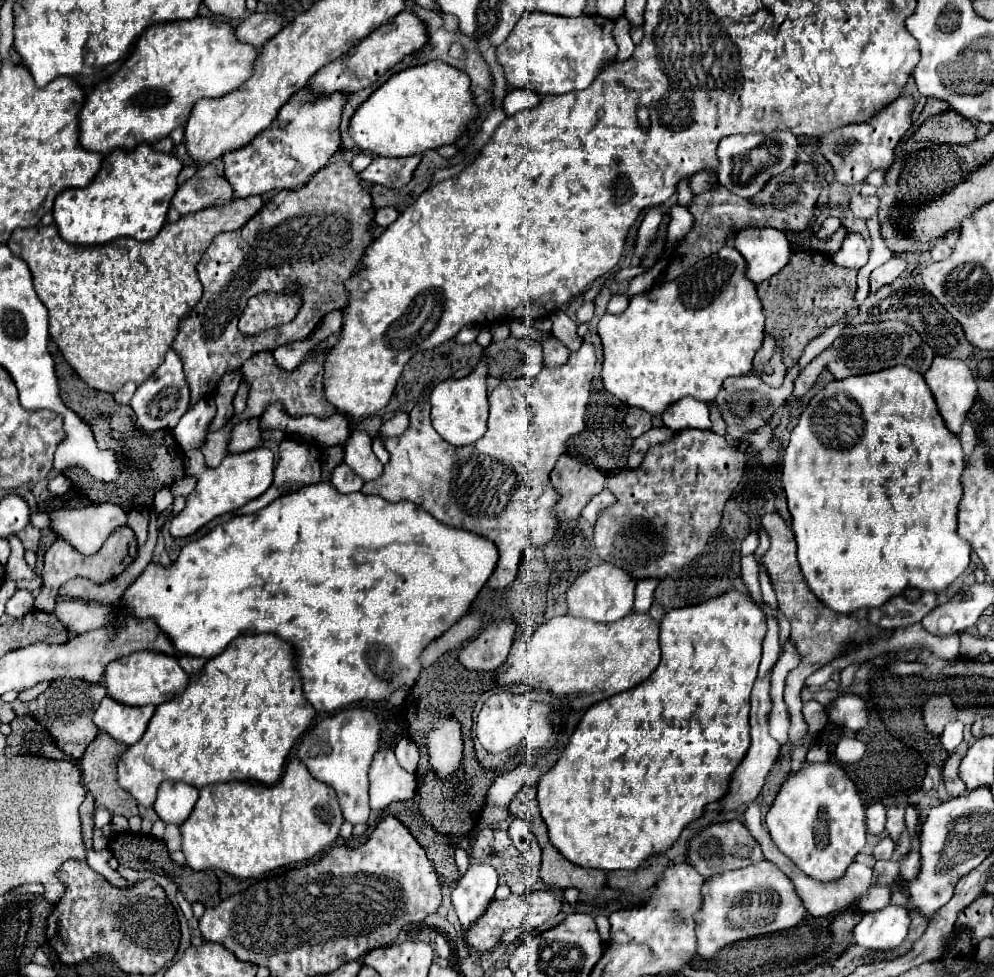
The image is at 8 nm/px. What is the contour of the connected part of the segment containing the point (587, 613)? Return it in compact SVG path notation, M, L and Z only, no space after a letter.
M600 563L580 575L568 589L568 613L574 617L592 619L596 623L612 623L632 611L634 587L636 579L632 579L632 575L628 575L624 569L612 563Z

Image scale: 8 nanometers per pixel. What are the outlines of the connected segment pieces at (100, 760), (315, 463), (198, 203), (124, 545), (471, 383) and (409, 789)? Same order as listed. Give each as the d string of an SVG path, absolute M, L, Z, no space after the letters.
M100 731L96 735L94 743L88 745L88 749L86 749L84 757L82 757L82 779L84 779L84 785L92 791L96 803L108 807L114 815L132 817L132 815L140 815L138 803L136 803L136 799L132 799L132 795L128 795L128 791L124 791L116 783L116 765L118 765L118 759L122 757L124 751L126 751L126 745L124 743L118 743L108 733Z
M284 439L280 443L280 461L274 471L274 485L286 487L288 491L296 491L304 485L318 483L320 481L320 453L318 449L310 449L310 443L296 441L296 439Z
M212 163L200 167L194 177L190 177L184 185L178 187L172 207L180 211L180 215L196 213L206 207L220 207L234 199L232 185L226 177L220 177Z
M118 527L116 531L112 531L112 535L106 539L106 543L102 545L102 549L96 555L80 555L70 543L56 539L54 545L46 551L44 557L44 571L42 571L42 589L40 595L36 597L36 609L42 611L52 611L56 601L58 601L58 589L60 585L64 585L66 581L74 579L74 577L86 577L94 583L104 583L108 579L118 577L138 555L138 545L136 545L136 535L130 527Z
M482 359L474 373L462 379L446 379L432 389L430 405L432 405L432 427L452 445L470 445L476 443L486 433L488 419L488 389L486 377L488 363Z
M384 747L378 749L374 755L372 767L370 767L370 807L372 809L384 809L394 801L406 801L414 795L416 789L416 777L408 775L400 765L394 755L394 747Z

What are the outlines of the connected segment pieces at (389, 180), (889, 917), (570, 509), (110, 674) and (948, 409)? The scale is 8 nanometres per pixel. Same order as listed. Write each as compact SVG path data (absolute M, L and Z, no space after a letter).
M420 155L412 157L402 157L402 159L392 159L392 157L376 157L368 169L360 173L364 181L370 183L380 183L390 189L398 189L410 183L414 169L420 163Z
M884 907L862 917L854 927L854 941L866 949L888 951L904 941L908 925L910 915L904 907Z
M562 455L550 473L550 481L560 493L554 515L560 523L564 523L580 519L582 507L604 489L606 475L570 455Z
M138 651L128 657L120 657L106 667L108 695L116 701L132 707L140 705L160 705L176 695L180 695L188 685L188 673L178 665L176 657L158 651Z
M934 357L930 369L924 373L924 379L928 383L928 387L932 389L932 395L938 403L938 411L946 423L946 427L960 437L962 433L962 425L966 421L968 411L972 409L974 401L976 401L976 381L972 377L972 371L968 369L968 365L960 359L948 359L948 357Z

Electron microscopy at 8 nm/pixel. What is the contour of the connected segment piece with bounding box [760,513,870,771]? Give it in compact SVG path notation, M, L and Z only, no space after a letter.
M764 513L762 515L762 525L770 537L770 549L762 555L760 563L766 569L772 587L776 591L778 597L778 607L780 611L788 617L788 621L792 623L792 643L796 643L798 653L800 653L800 667L792 669L792 673L786 679L786 687L784 687L784 701L788 707L788 715L790 715L790 743L792 743L792 771L800 771L802 763L806 761L806 753L808 753L808 745L804 741L804 737L808 735L808 725L802 717L802 699L800 699L800 691L802 691L802 683L808 675L812 675L814 671L818 671L820 667L824 667L826 663L830 663L832 659L836 659L840 655L840 647L844 647L846 643L852 643L856 639L868 639L870 637L870 623L866 617L866 609L850 613L850 615L842 615L836 613L832 609L828 609L824 603L820 603L816 599L816 595L808 589L802 571L798 567L798 559L796 559L796 539L792 529L782 521L782 517L778 513Z

